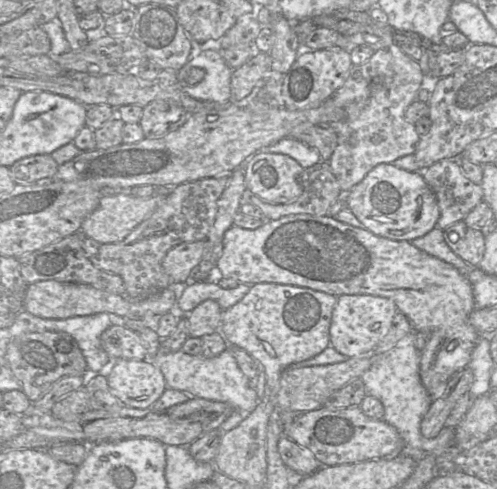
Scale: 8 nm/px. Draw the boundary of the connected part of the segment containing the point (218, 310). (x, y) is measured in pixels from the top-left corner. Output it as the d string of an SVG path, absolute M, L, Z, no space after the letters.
M206 300L187 315L190 338L203 338L219 331L223 310L214 300Z

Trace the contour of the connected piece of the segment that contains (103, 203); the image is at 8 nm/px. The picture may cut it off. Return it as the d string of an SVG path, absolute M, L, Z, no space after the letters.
M129 191L108 193L101 198L97 208L85 218L79 232L83 237L92 238L100 243L120 242L138 224L149 217L166 196L154 194L150 197L136 197Z

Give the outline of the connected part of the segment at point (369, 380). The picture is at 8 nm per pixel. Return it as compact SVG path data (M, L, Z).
M415 333L402 338L390 349L372 357L372 364L360 377L368 396L377 398L384 407L383 420L393 426L402 438L407 451L418 462L425 454L441 452L454 444L455 430L444 426L434 438L426 438L420 431L422 419L427 414L432 398L420 379L421 351L415 347Z

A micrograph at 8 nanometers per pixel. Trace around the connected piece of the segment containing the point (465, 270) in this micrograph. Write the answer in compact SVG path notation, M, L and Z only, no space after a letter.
M437 227L410 242L427 254L451 264L464 276L469 275L476 267L464 261L451 250L445 242L443 230Z

